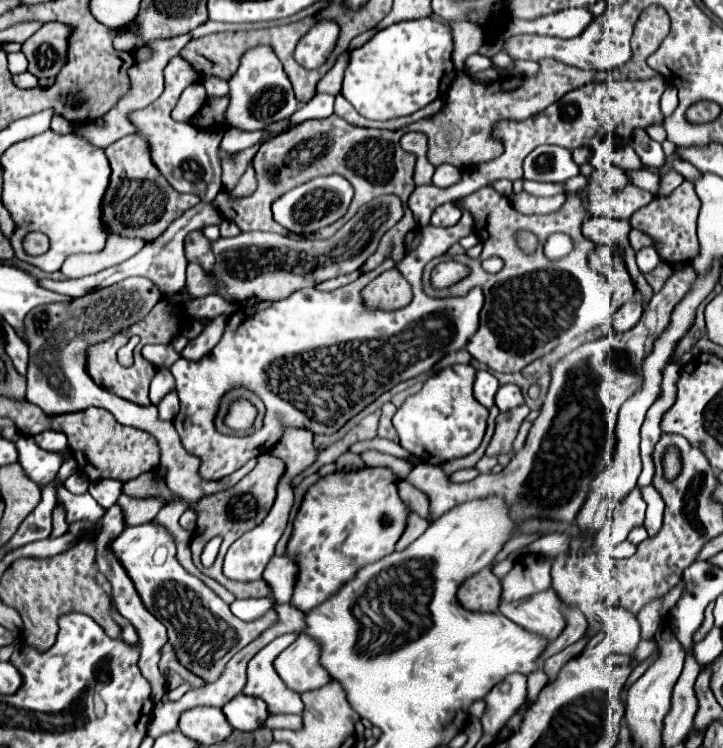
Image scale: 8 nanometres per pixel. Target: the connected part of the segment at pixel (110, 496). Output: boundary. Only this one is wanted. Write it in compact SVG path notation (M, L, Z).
M99 480L99 482L89 484L88 492L101 508L107 510L121 496L121 488L123 488L123 482L119 482L119 480Z

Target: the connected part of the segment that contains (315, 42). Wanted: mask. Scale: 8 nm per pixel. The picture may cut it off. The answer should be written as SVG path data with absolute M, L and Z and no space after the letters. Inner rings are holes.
M323 20L315 24L313 30L309 32L309 48L299 48L299 52L295 52L295 60L305 68L321 66L333 52L337 34L339 34L339 28L335 22Z

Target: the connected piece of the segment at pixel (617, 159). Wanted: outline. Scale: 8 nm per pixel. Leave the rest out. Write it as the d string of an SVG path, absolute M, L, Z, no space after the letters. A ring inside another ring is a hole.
M623 146L615 152L613 160L611 160L615 166L623 168L623 170L631 170L631 168L643 168L643 162L641 158L635 154L635 150L631 146Z

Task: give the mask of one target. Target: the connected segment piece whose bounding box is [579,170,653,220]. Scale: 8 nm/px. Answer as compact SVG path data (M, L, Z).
M593 170L589 184L579 192L585 192L585 200L589 200L591 216L607 216L611 220L629 220L633 212L653 200L651 192L645 192L633 184L627 184L619 190L611 188L603 170Z

